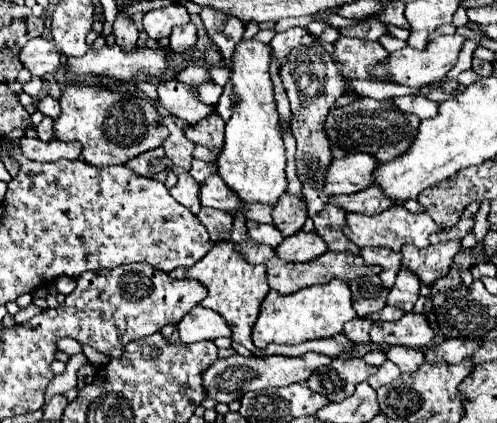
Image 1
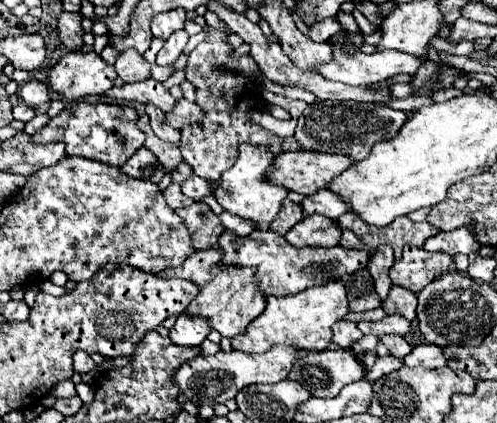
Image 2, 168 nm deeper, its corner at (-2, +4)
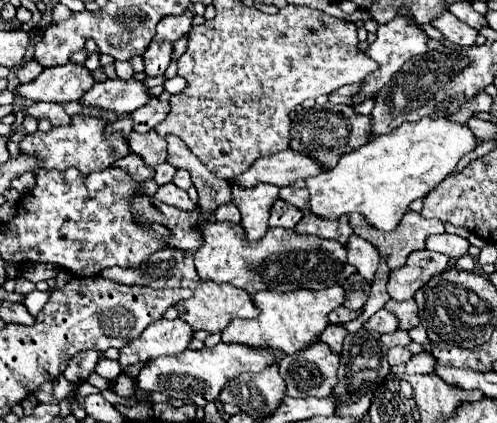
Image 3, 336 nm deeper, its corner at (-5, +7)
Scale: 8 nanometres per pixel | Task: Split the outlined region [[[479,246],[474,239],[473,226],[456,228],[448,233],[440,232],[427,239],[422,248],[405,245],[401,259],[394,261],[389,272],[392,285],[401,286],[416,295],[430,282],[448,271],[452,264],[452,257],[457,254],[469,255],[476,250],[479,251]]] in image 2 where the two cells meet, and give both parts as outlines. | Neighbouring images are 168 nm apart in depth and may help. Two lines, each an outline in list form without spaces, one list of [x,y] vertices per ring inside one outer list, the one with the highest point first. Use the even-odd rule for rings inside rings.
[[[473,226],[456,228],[448,233],[436,234],[427,239],[422,249],[428,252],[444,252],[454,257],[457,254],[471,254],[479,251],[479,243],[474,239]]]
[[[405,245],[401,259],[394,261],[389,274],[392,285],[401,286],[416,295],[430,282],[445,274],[451,264],[452,256],[444,252],[428,252]]]

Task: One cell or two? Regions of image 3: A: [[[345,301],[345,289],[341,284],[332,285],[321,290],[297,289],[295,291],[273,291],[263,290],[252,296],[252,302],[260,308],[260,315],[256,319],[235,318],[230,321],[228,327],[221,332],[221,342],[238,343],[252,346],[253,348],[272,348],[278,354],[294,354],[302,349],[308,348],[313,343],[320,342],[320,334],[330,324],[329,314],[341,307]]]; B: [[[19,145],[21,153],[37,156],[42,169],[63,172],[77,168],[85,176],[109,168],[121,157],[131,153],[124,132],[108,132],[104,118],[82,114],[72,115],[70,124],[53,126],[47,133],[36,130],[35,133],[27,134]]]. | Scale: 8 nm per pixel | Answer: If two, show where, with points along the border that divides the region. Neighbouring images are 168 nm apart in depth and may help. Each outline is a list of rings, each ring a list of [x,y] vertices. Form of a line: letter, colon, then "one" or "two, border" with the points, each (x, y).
A: one
B: one

